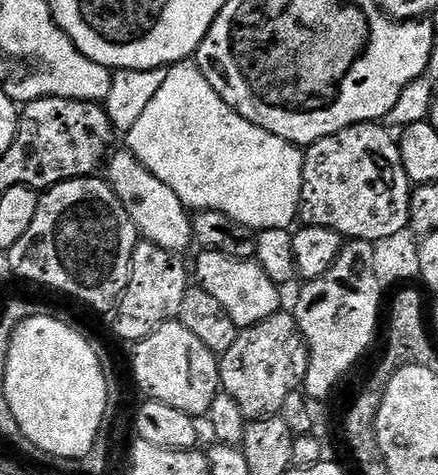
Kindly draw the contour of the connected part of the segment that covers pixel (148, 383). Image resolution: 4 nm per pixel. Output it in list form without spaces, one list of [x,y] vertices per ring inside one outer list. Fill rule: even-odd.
[[[174,318],[167,321],[163,326],[151,333],[147,338],[136,341],[133,348],[133,380],[137,383],[137,388],[142,392],[142,397],[167,402],[167,406],[175,406],[175,410],[183,410],[195,418],[204,417],[211,410],[211,402],[215,402],[221,387],[221,366],[218,353],[207,350],[187,326],[183,326],[181,321]]]

